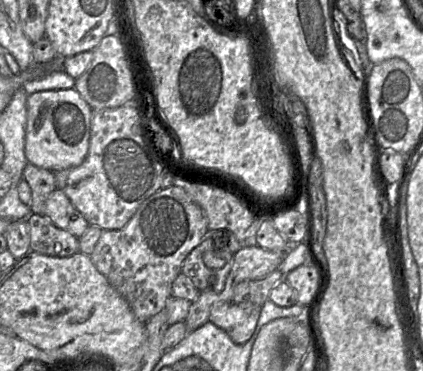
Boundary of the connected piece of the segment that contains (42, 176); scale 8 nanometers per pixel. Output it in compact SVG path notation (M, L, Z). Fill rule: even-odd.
M27 163L22 178L29 184L32 191L31 213L43 215L48 196L57 188L55 172Z

